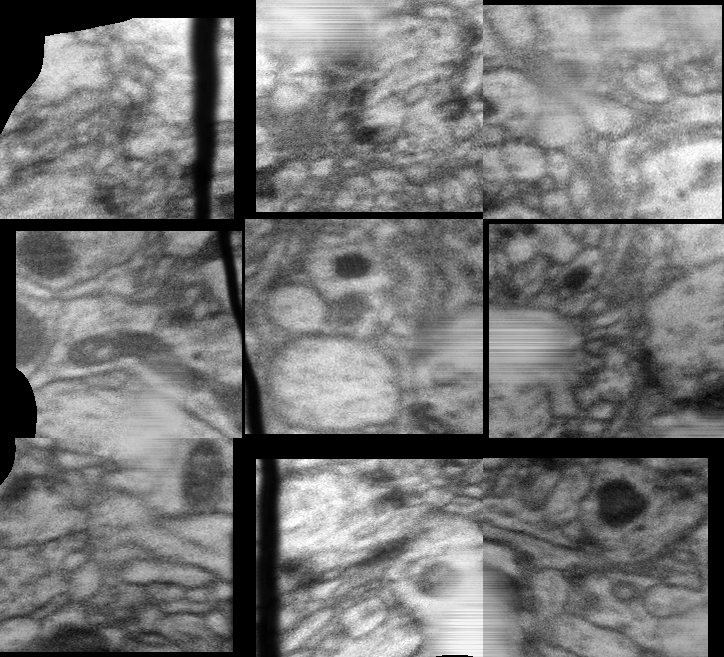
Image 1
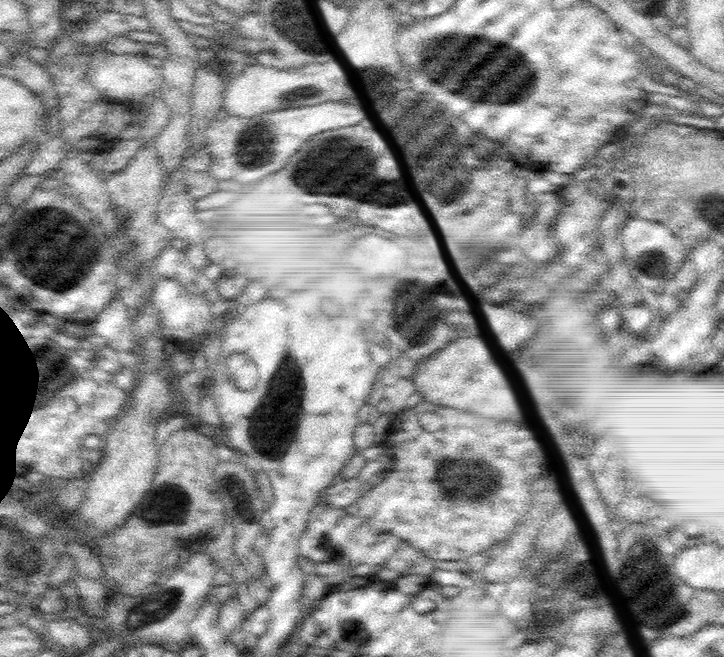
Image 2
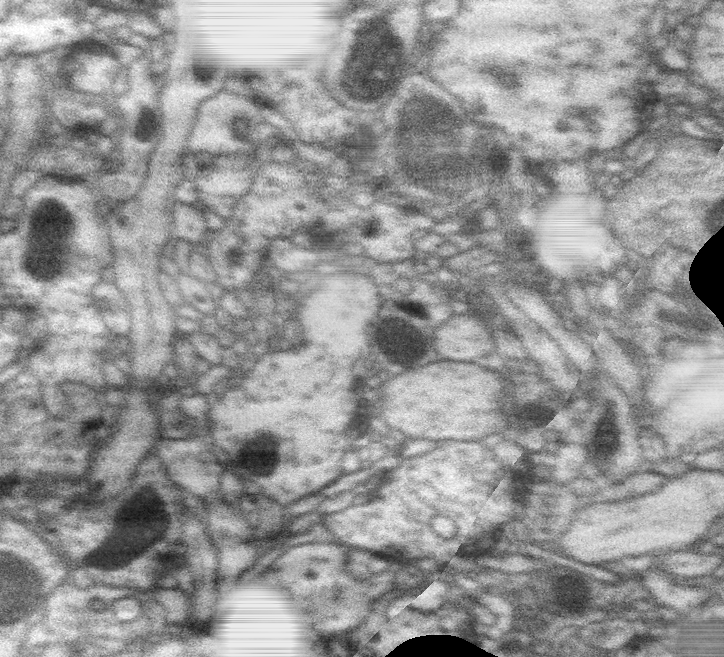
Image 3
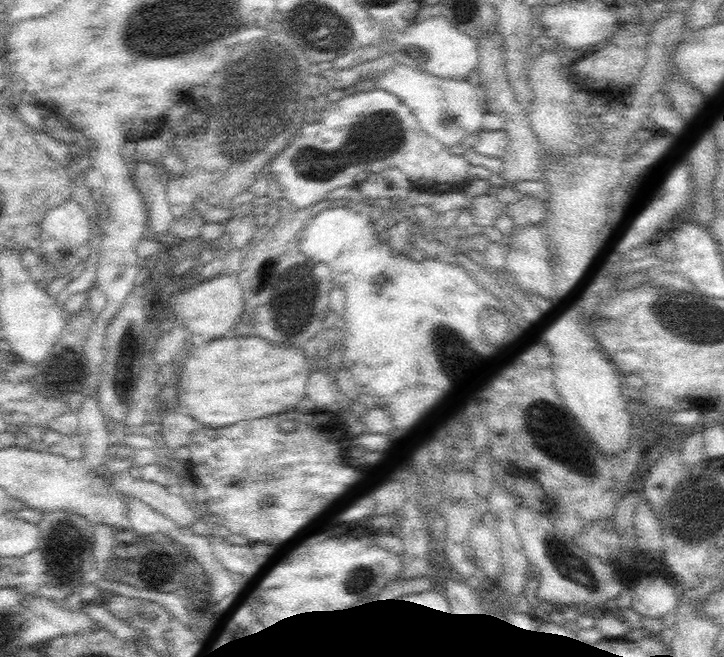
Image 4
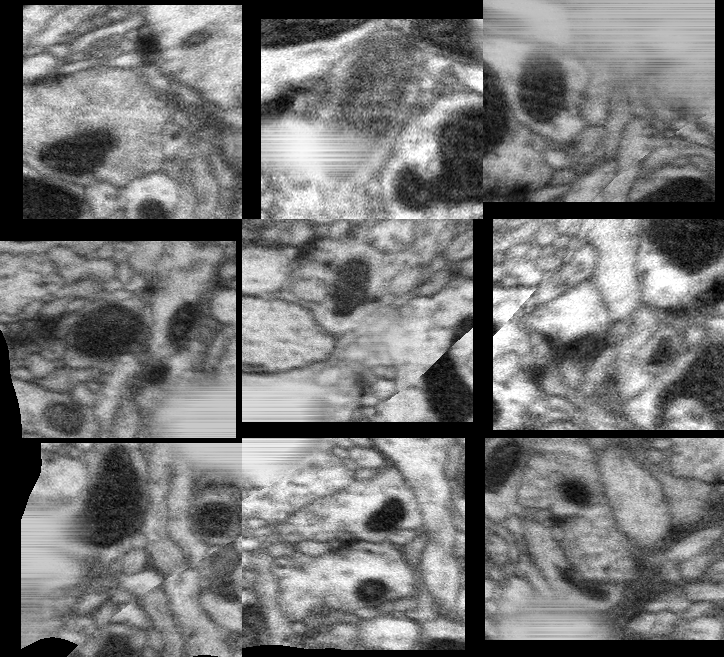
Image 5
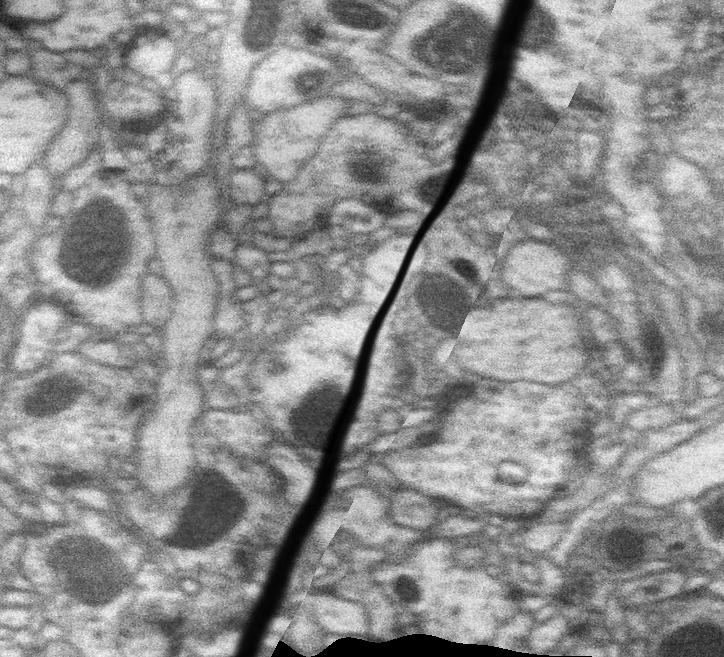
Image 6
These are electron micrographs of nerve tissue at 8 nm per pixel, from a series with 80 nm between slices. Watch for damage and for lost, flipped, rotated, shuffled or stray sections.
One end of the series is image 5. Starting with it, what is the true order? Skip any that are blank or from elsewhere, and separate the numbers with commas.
5, 2, 4, 6, 3, 1

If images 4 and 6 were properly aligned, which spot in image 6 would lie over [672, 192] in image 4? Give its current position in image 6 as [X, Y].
[57, 275]

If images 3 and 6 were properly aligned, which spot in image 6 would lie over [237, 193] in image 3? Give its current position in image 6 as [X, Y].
[298, 155]

